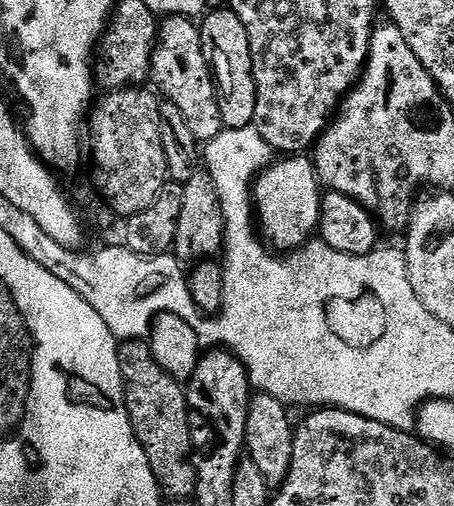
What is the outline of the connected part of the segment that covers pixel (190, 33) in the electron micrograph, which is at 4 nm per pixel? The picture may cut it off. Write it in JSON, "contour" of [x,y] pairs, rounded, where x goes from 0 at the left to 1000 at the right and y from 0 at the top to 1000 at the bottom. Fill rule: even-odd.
{"contour":[[[368,32],[348,49],[348,81],[339,85],[339,105],[330,125],[335,166],[355,196],[379,204],[412,237],[436,281],[460,281],[491,257],[480,215],[480,178],[454,121],[445,65],[438,49],[414,32]],[[357,180],[357,182],[355,182]]]}

